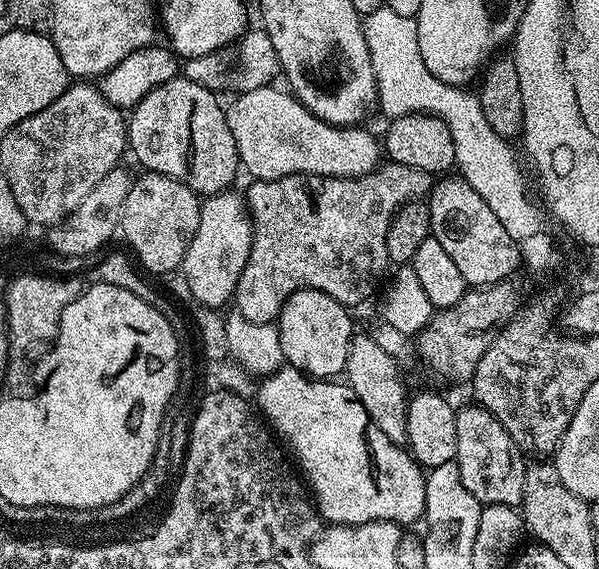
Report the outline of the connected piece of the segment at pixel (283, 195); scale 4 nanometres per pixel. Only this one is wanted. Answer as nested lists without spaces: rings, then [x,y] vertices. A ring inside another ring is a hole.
[[[383,162],[380,163],[375,171],[369,173],[367,176],[358,176],[356,180],[333,178],[332,176],[286,176],[280,180],[257,180],[248,183],[248,185],[247,194],[245,193],[245,203],[250,215],[251,226],[254,229],[252,234],[252,248],[249,250],[248,262],[244,268],[244,272],[236,284],[233,304],[239,307],[236,308],[238,315],[245,317],[249,322],[269,324],[278,321],[279,312],[285,306],[285,302],[299,288],[321,290],[325,294],[329,294],[329,298],[333,298],[337,302],[348,306],[359,304],[362,300],[369,299],[373,294],[375,296],[377,289],[384,283],[385,277],[388,275],[389,250],[387,249],[387,235],[389,234],[391,219],[397,215],[403,205],[422,201],[430,193],[433,187],[433,176],[430,172],[410,168],[404,164]]]

